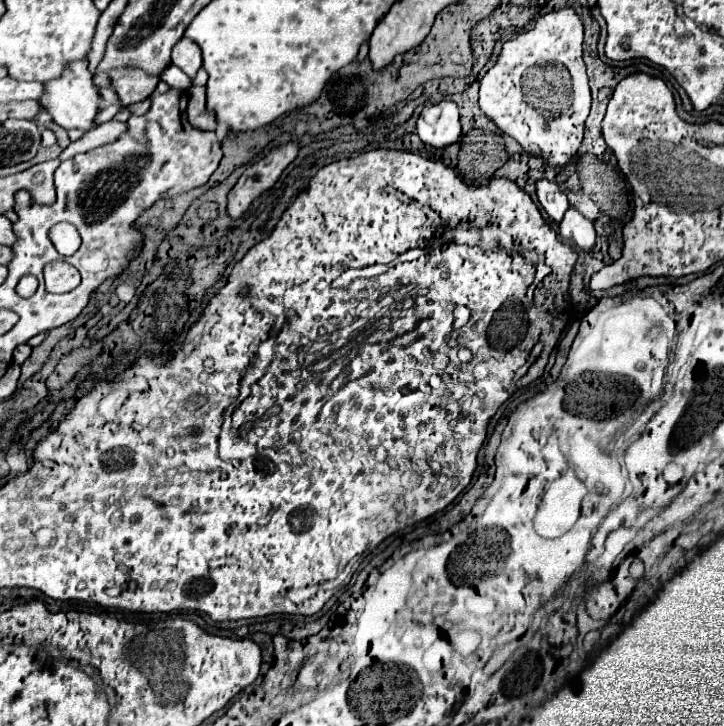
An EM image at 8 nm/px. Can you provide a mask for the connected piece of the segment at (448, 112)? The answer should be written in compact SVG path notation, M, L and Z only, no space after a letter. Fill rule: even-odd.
M440 101L436 105L426 105L416 121L418 137L436 149L448 147L460 141L460 115L454 101Z

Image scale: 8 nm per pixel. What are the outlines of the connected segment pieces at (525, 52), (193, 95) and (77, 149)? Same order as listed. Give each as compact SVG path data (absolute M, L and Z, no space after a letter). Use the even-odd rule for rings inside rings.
M560 9L540 15L532 29L518 33L502 43L496 65L480 81L480 109L500 127L502 133L514 137L522 149L540 157L548 165L566 165L578 151L584 133L584 121L590 111L590 87L583 61L584 25L574 9Z
M192 85L188 93L190 93L188 121L202 131L214 131L216 129L216 117L212 115L212 111L206 109L206 87Z
M108 121L108 123L102 123L98 127L92 127L90 131L86 131L78 141L72 141L62 153L60 153L60 159L70 159L74 157L76 153L84 153L84 151L90 151L90 149L96 149L100 145L106 145L106 143L112 143L114 139L120 137L122 131L126 125L120 123L120 121Z

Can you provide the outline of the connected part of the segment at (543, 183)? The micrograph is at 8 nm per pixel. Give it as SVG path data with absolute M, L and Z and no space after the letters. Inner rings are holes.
M538 179L536 181L536 195L538 195L538 201L542 205L542 209L554 219L554 221L560 221L562 215L566 213L566 209L570 207L564 191L554 183L554 181L548 181L548 179Z

